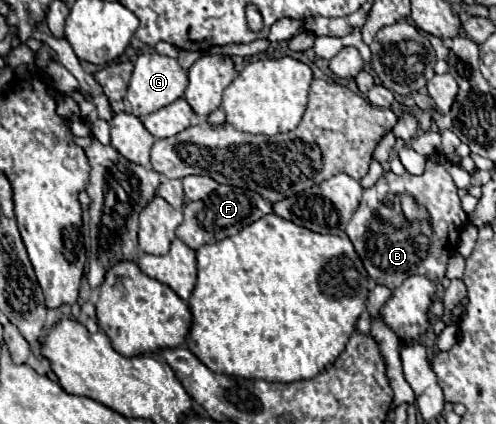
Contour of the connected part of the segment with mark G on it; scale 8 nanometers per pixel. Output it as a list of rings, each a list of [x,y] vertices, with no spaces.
[[[144,53],[144,55],[138,55],[138,59],[134,63],[132,79],[126,89],[126,101],[130,103],[130,109],[136,117],[144,117],[148,113],[154,113],[154,111],[170,105],[178,97],[182,97],[186,87],[188,87],[188,71],[182,69],[176,59],[158,55],[158,53]]]

